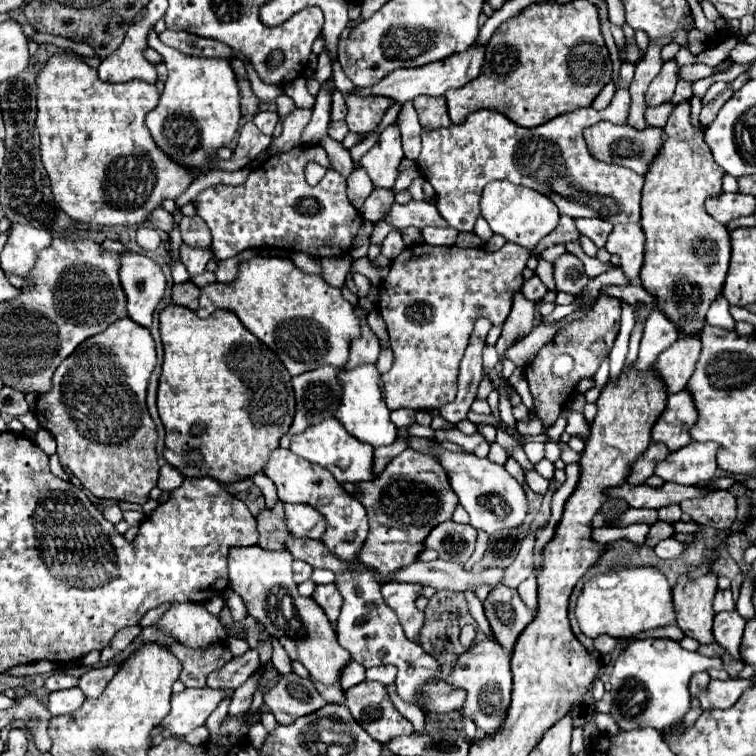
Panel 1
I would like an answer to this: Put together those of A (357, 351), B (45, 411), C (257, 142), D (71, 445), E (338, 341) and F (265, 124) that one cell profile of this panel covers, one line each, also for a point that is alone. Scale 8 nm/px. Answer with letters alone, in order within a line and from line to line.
A
B D
C
E
F

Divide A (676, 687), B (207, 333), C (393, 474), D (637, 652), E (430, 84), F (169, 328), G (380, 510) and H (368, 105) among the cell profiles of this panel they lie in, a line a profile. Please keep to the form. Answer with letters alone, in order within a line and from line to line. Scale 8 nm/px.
A D
B F
C G
E
H

